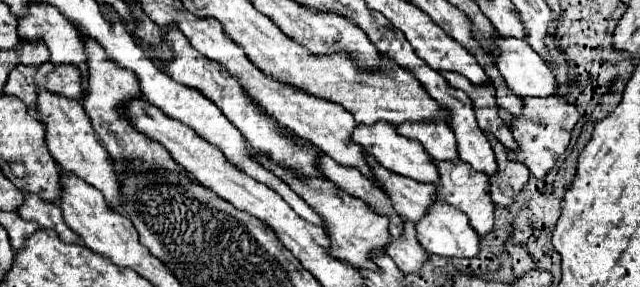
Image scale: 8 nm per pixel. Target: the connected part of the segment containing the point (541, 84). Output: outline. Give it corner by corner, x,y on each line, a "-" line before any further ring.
498,39
500,57
496,65
506,85
520,97
550,97
556,95
558,83
548,63
520,39

